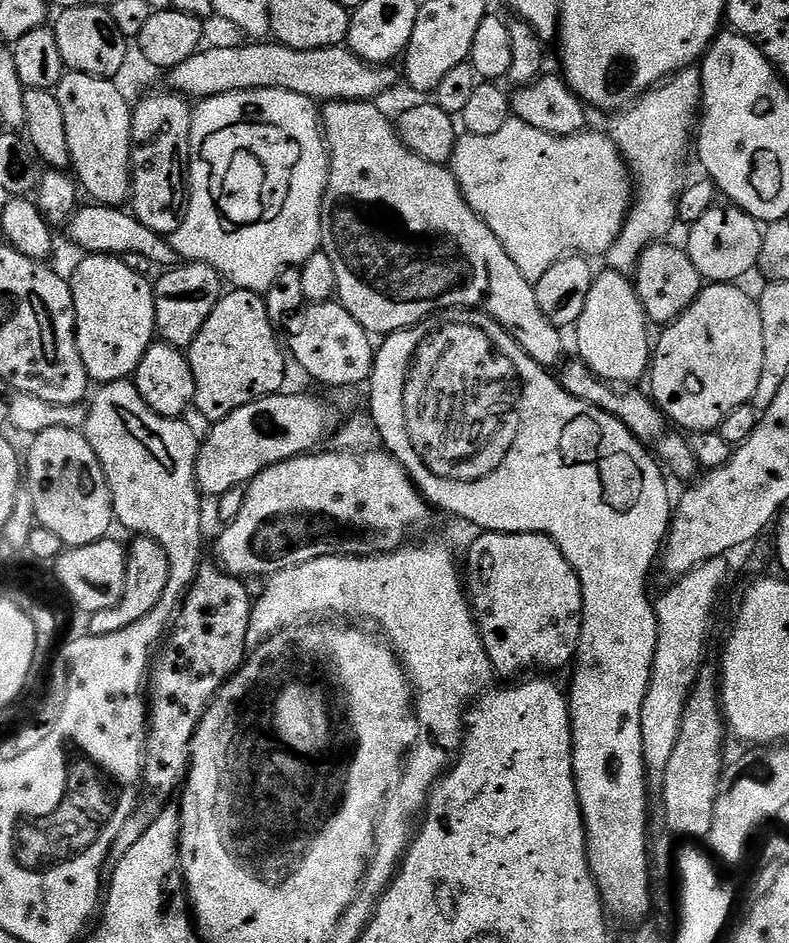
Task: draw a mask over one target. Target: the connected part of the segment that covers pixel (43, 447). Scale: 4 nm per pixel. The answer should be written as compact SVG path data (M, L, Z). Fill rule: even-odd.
M74 428L42 430L37 436L31 437L30 443L28 456L26 452L26 489L34 498L36 524L58 534L58 538L62 538L68 548L84 547L88 543L105 539L109 535L108 527L114 524L112 492L108 489L102 466L83 431Z

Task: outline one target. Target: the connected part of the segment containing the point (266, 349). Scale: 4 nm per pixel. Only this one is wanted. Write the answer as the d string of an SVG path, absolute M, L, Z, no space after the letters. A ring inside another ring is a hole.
M237 288L221 295L218 306L206 318L206 326L198 330L198 338L186 350L196 387L194 406L208 420L224 420L234 410L283 389L286 352L276 330L261 293Z

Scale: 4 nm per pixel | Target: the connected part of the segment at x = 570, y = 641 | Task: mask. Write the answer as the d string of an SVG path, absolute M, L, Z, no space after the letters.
M481 531L480 536L472 544L468 552L468 572L466 568L466 591L470 597L472 611L476 617L476 625L480 628L480 637L486 646L486 654L490 658L493 669L504 676L512 676L515 672L524 672L527 668L536 668L539 664L549 664L552 668L567 669L575 661L578 642L582 634L582 586L575 570L570 566L568 559L549 536L537 532L486 532Z

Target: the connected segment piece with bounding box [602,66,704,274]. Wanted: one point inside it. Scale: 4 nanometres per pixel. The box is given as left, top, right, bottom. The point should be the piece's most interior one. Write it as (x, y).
(652, 134)

